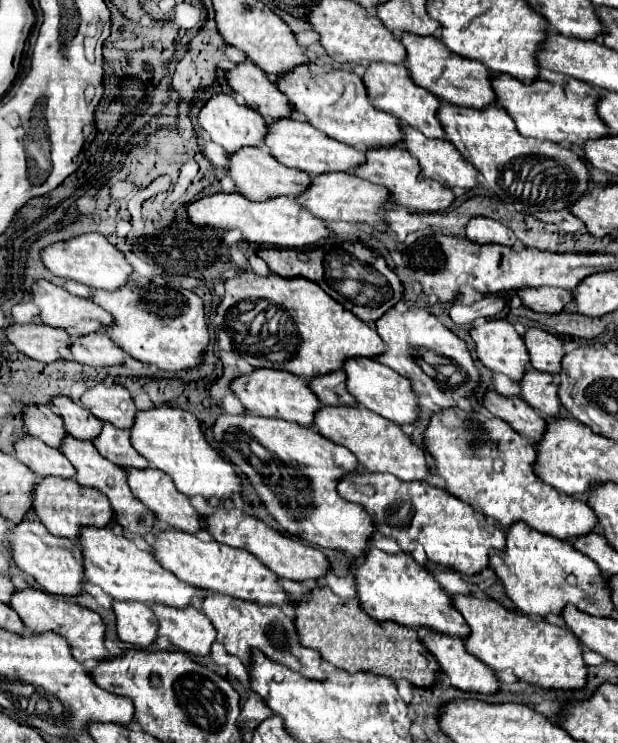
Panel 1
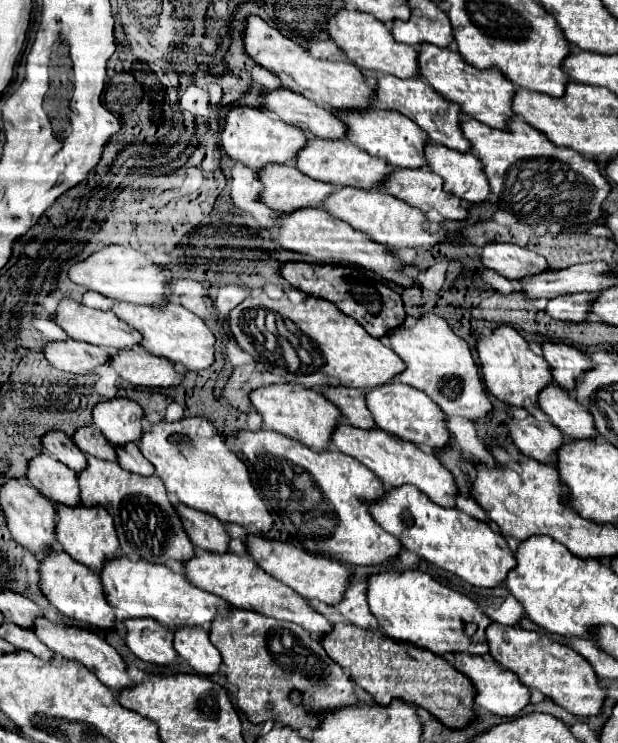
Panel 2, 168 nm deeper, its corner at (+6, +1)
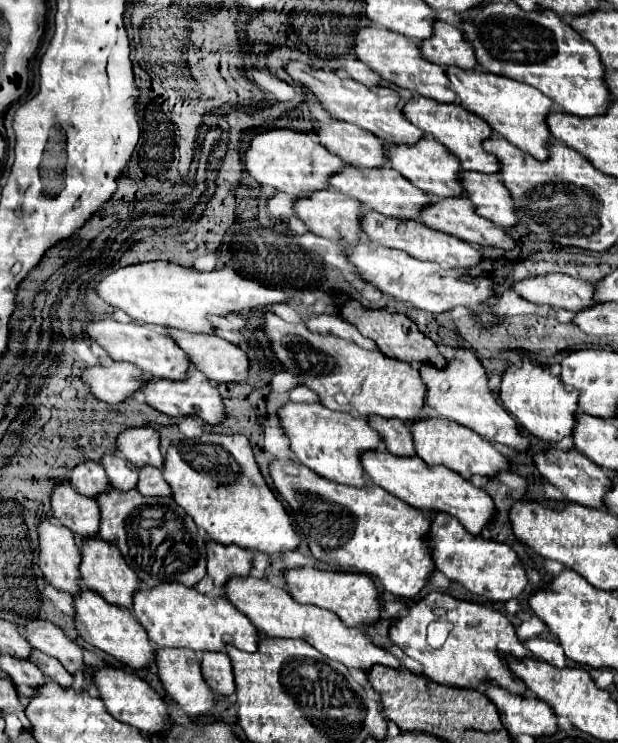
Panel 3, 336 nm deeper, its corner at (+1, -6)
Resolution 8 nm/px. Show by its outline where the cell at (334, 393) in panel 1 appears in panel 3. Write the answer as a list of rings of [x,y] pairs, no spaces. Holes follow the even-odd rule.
[[[371,417],[371,427],[381,431],[385,439],[385,447],[393,455],[415,455],[415,445],[413,445],[413,435],[409,427],[395,419],[375,419]]]

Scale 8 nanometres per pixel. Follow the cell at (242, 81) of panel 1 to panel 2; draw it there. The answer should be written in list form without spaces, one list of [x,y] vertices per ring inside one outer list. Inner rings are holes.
[[[274,88],[262,90],[260,98],[264,100],[262,110],[276,114],[286,124],[322,138],[344,138],[342,122],[336,120],[330,110],[306,100],[302,94],[288,88]]]

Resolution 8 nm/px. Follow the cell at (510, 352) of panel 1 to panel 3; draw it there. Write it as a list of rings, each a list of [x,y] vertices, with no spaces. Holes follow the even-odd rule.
[[[523,355],[523,367],[521,369],[511,365],[505,371],[503,381],[501,381],[499,399],[525,431],[529,431],[531,435],[535,435],[547,443],[557,443],[563,437],[573,435],[575,417],[577,417],[577,393],[575,393],[575,389],[567,391],[559,377],[551,375],[543,365],[533,363],[525,355]]]

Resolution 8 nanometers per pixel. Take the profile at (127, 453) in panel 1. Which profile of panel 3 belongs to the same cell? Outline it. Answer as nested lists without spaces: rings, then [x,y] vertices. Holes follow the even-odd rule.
[[[145,467],[139,473],[137,491],[149,497],[171,497],[169,483],[163,479],[161,471],[155,471],[155,467]]]

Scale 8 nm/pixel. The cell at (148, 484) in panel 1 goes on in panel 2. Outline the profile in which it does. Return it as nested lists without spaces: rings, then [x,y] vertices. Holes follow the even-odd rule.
[[[174,504],[174,508],[194,546],[220,554],[228,550],[228,534],[218,518],[194,508],[186,508],[182,504]]]

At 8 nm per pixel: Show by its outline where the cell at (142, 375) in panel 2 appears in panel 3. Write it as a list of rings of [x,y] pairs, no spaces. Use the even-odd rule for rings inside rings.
[[[195,367],[191,369],[191,379],[185,379],[183,383],[171,383],[167,379],[151,381],[151,387],[147,387],[147,391],[139,391],[139,393],[147,399],[147,403],[151,407],[155,407],[157,411],[171,415],[171,417],[193,415],[193,417],[201,417],[207,425],[221,425],[225,421],[225,415],[227,415],[217,387],[213,387],[211,381]]]

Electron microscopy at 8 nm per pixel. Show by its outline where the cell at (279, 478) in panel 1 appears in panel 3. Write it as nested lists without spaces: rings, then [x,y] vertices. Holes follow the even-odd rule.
[[[275,459],[269,471],[279,495],[293,511],[291,515],[301,539],[307,541],[317,561],[337,571],[371,575],[397,597],[413,599],[419,595],[435,571],[433,551],[425,543],[431,529],[429,513],[407,507],[401,499],[373,485],[355,489],[331,483],[297,461]]]

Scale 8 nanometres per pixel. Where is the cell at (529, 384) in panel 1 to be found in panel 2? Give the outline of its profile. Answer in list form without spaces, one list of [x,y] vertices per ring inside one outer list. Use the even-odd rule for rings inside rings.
[[[550,382],[546,388],[540,390],[538,406],[550,418],[550,422],[558,426],[558,430],[566,438],[594,438],[596,436],[594,422],[590,420],[590,412],[586,412],[582,404],[576,404],[570,392],[556,386],[554,382]]]

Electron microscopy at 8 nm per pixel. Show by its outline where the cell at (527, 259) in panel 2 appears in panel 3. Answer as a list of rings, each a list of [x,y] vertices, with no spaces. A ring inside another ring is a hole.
[[[543,275],[523,279],[513,285],[513,291],[535,305],[561,307],[573,313],[579,313],[597,303],[595,283],[587,283],[569,275]]]

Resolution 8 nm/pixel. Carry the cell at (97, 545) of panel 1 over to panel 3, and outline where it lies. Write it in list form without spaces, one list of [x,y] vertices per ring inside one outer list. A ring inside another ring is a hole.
[[[161,583],[161,587],[137,591],[133,599],[133,615],[157,647],[223,651],[227,645],[233,645],[241,651],[253,653],[259,645],[257,627],[247,619],[247,615],[237,611],[231,601],[201,595],[197,589],[189,589],[179,583]]]

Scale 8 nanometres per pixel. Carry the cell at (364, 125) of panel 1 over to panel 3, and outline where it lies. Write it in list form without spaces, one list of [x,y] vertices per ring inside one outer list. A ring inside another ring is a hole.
[[[425,137],[421,139],[417,145],[407,147],[407,145],[395,145],[393,149],[387,151],[387,159],[389,159],[389,167],[399,171],[405,179],[409,179],[415,187],[435,195],[435,197],[461,197],[465,191],[461,187],[461,163],[455,155],[451,155],[451,151],[447,147],[443,147],[439,141],[435,141],[433,137]]]

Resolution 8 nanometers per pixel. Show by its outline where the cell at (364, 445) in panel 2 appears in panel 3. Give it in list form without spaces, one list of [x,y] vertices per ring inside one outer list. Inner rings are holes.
[[[369,451],[363,455],[361,463],[365,467],[365,473],[377,487],[385,489],[393,497],[405,501],[407,505],[411,505],[419,511],[447,513],[447,515],[459,519],[459,523],[463,523],[463,527],[473,535],[481,535],[495,519],[495,503],[489,497],[489,493],[485,489],[475,487],[471,481],[463,479],[461,475],[455,475],[451,469],[447,469],[443,465],[427,465],[417,455],[397,457],[387,451],[383,451],[383,453]]]

